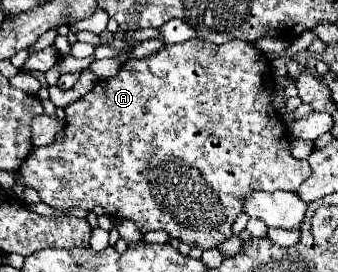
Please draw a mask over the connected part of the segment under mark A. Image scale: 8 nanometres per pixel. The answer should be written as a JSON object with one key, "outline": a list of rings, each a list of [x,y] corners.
{"outline":[[[190,39],[180,45],[166,45],[160,49],[156,55],[142,59],[142,61],[126,61],[122,63],[120,71],[116,77],[110,79],[98,79],[96,85],[92,87],[90,93],[74,101],[72,105],[64,107],[66,113],[66,131],[62,141],[54,141],[52,145],[32,149],[28,157],[20,165],[20,185],[22,187],[32,187],[42,203],[54,207],[54,209],[72,209],[72,207],[82,207],[82,209],[92,209],[94,205],[100,205],[106,215],[110,217],[122,217],[130,219],[138,225],[142,233],[148,231],[166,231],[170,237],[178,239],[180,243],[186,243],[190,247],[200,247],[200,249],[214,249],[218,243],[224,239],[232,237],[232,223],[236,217],[242,213],[242,201],[248,195],[248,191],[298,191],[298,187],[312,175],[312,169],[308,167],[308,161],[294,159],[290,153],[290,139],[288,139],[288,129],[284,127],[280,113],[270,105],[270,95],[272,95],[272,67],[270,61],[264,57],[264,53],[256,51],[252,43],[246,41],[228,41],[224,45],[212,45],[200,39]]]}

